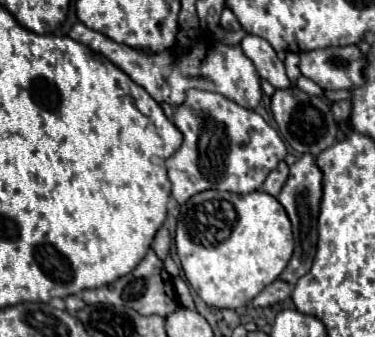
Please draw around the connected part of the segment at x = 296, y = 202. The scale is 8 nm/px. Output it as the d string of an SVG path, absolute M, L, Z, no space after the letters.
M303 155L295 165L291 165L291 175L287 183L283 185L283 191L279 193L277 201L285 207L291 223L293 223L293 235L295 235L295 251L285 267L285 271L279 275L281 281L295 285L309 269L315 257L317 247L317 217L319 217L319 201L321 201L321 171L315 165L315 159L311 155Z

